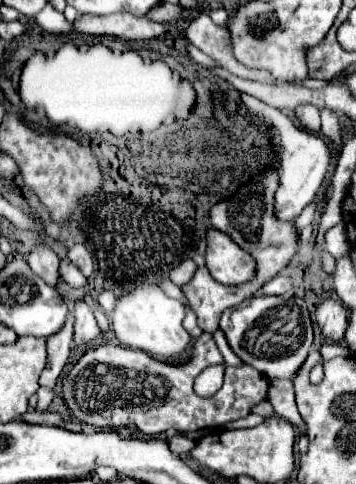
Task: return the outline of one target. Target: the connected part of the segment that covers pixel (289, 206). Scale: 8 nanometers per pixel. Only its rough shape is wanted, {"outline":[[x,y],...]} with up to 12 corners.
{"outline":[[240,93],[283,140],[275,212],[293,220],[321,188],[333,148],[281,110]]}

